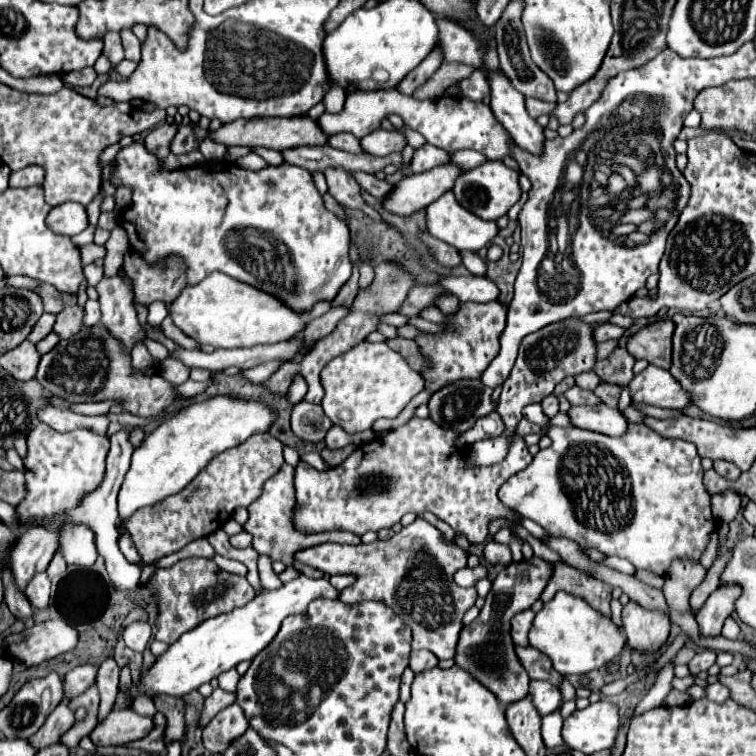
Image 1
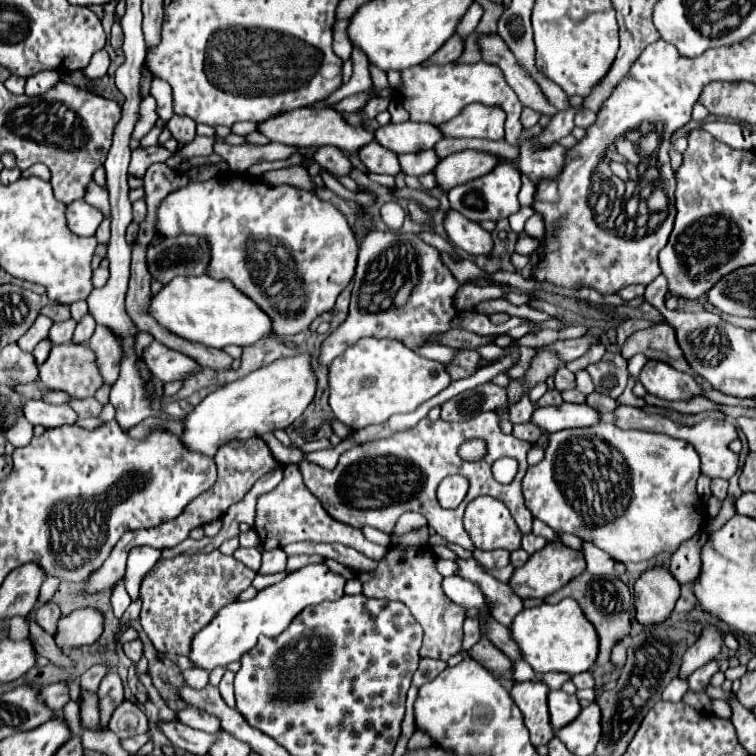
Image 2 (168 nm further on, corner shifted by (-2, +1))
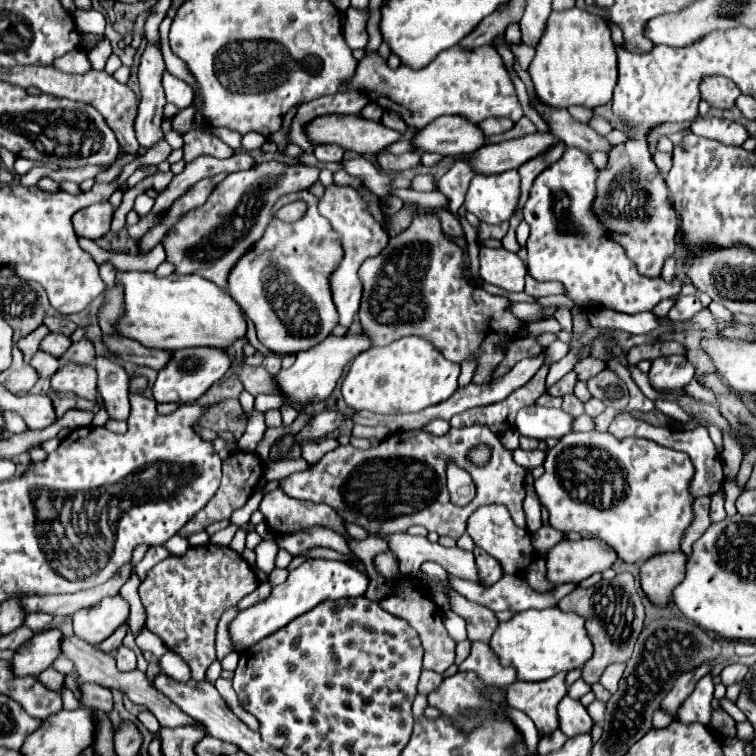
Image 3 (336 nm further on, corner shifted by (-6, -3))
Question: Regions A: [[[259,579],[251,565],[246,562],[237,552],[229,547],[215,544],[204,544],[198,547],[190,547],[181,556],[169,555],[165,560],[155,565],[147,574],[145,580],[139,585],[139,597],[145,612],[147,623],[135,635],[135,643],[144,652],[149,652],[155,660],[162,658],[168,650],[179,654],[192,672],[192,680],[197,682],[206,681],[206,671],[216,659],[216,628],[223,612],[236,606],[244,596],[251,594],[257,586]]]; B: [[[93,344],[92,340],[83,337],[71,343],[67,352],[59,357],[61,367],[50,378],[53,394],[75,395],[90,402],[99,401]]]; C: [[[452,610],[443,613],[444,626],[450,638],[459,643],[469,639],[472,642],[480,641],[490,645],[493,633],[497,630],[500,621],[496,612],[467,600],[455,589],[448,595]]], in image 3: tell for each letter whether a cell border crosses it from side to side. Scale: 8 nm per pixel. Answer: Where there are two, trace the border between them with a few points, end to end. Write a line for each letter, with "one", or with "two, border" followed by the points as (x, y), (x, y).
A: two, border (146, 625), (157, 637), (168, 649)
B: two, border (93, 365), (66, 362), (61, 366)
C: two, border (452, 611), (455, 611), (464, 619), (468, 638)

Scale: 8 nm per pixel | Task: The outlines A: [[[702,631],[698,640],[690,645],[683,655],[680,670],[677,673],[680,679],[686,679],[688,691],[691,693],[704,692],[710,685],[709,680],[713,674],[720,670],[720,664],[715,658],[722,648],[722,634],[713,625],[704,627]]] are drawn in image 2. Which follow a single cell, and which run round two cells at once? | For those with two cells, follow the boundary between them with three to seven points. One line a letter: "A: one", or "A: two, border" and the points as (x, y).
A: two, border (715, 660), (712, 659), (697, 668), (686, 679)

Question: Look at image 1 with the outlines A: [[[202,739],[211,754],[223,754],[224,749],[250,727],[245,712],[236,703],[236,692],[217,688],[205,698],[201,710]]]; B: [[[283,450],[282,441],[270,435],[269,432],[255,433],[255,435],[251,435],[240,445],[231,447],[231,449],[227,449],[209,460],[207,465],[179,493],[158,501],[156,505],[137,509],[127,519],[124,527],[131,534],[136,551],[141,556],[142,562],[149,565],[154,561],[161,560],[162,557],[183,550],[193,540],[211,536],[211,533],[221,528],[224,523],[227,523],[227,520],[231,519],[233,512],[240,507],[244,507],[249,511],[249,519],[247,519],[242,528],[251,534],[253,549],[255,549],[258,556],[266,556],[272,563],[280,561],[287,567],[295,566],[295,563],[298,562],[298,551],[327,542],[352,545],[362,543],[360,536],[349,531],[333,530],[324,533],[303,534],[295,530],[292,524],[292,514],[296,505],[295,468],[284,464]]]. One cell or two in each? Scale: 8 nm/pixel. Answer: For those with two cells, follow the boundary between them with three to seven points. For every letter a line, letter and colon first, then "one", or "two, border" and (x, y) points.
A: two, border (235, 702), (227, 704), (204, 726)
B: two, border (284, 464), (262, 486), (260, 494), (245, 507)

